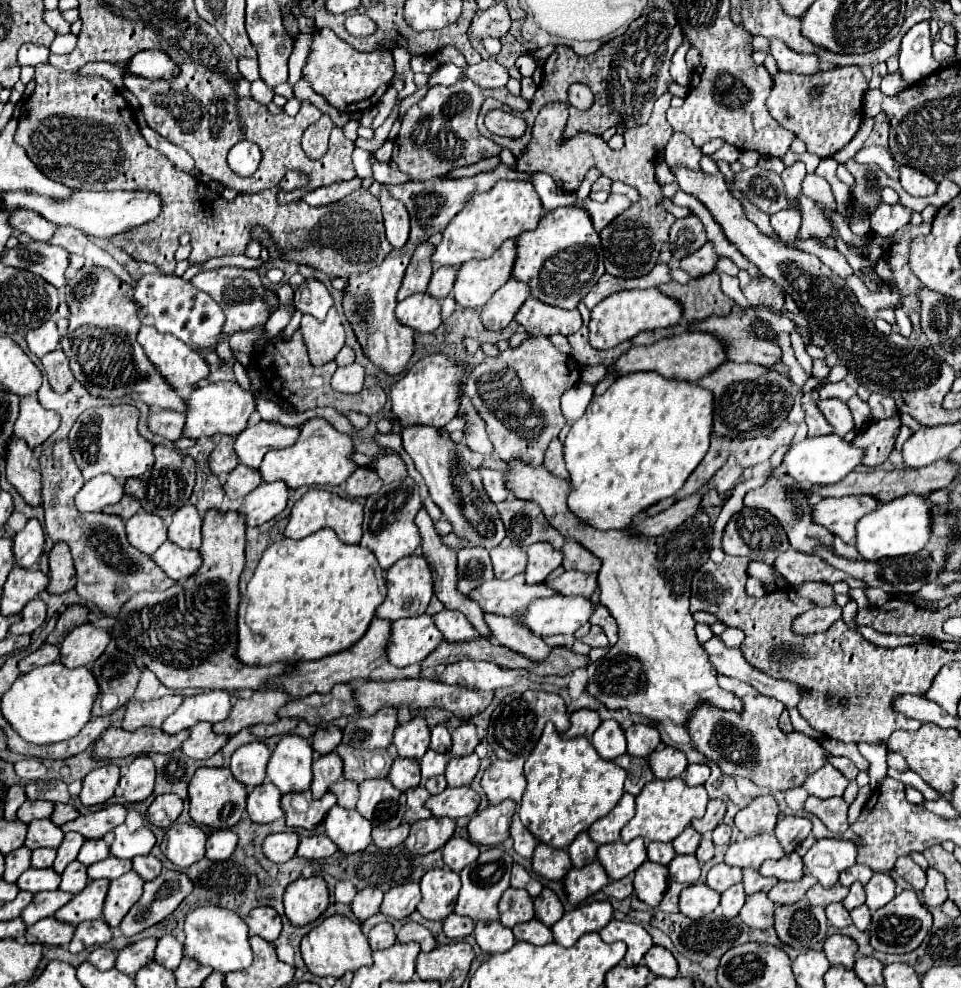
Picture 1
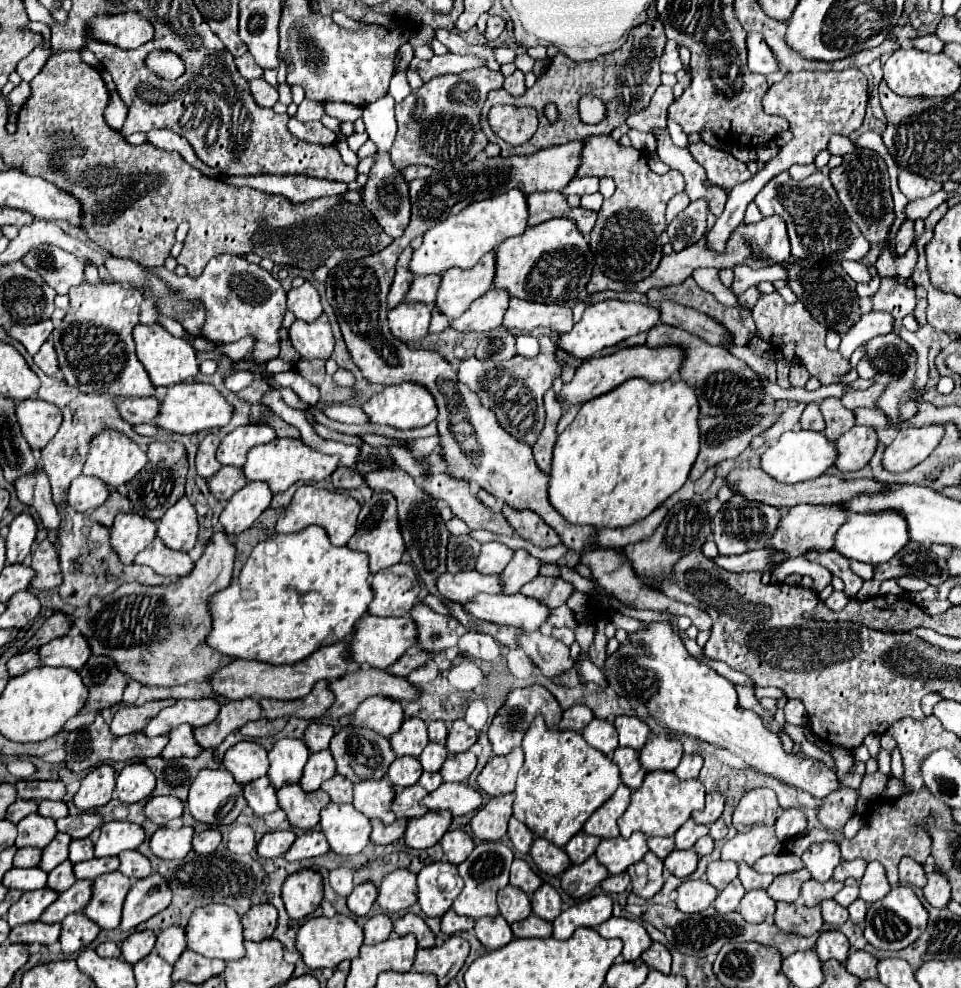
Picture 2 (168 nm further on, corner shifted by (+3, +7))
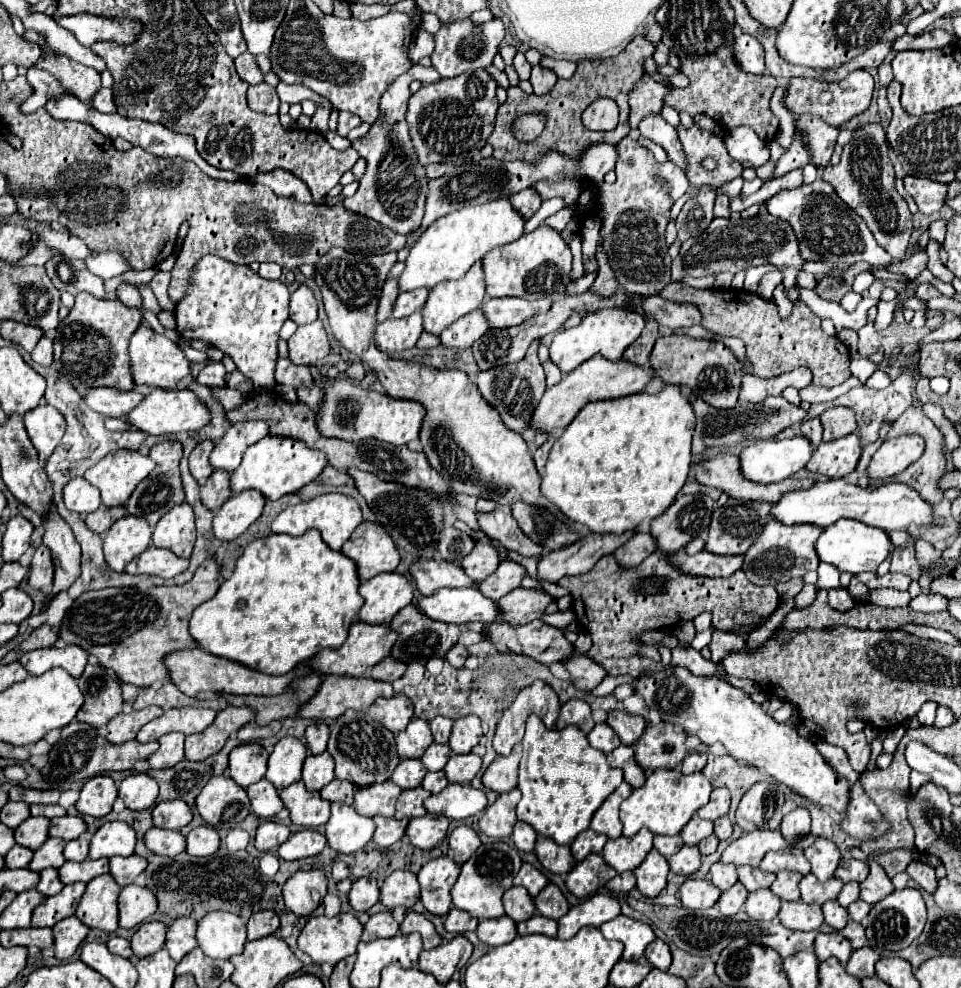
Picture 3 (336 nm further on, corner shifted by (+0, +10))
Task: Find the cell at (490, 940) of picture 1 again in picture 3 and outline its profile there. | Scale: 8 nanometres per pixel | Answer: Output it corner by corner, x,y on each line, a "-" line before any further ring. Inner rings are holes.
503,915
499,919
485,919
477,927
477,935
485,945
491,945
491,947
511,943
517,937
515,921
507,915

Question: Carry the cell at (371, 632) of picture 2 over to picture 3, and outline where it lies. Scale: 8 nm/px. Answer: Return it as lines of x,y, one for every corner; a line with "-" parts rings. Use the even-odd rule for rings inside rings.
355,621
349,629
347,641
339,649
323,649
317,653
317,657
311,659
313,671
321,673
333,673
333,675
353,675
353,677
363,677
371,673
371,667
375,667
379,661
389,657
391,647
395,645
399,633
391,629
389,625
371,625
365,621

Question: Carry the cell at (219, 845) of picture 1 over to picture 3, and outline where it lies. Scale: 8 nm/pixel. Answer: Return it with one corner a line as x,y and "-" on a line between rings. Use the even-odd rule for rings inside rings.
201,825
187,835
187,853
189,855
213,855
219,849
219,835
211,825

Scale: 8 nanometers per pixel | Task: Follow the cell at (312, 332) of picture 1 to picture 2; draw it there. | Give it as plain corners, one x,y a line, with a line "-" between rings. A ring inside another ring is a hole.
322,314
314,322
296,320
290,326
290,342
304,360
328,360
334,348
334,336
326,314

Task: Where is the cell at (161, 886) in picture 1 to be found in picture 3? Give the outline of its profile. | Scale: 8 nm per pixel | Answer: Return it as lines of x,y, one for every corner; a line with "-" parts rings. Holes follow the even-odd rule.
127,885
119,895
119,927
131,929
157,911
157,897
149,887

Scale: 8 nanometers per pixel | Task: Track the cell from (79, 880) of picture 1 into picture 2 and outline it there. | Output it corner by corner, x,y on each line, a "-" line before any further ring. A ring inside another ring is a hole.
66,860
48,874
48,884
46,886
60,894
60,892
68,890
74,882
76,882
76,878
74,878
74,872
72,872
72,862

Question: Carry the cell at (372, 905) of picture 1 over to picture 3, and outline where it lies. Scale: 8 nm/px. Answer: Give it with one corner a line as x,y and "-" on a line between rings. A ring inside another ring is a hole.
357,879
349,891
349,903
355,911
367,911
379,901
379,887
375,879

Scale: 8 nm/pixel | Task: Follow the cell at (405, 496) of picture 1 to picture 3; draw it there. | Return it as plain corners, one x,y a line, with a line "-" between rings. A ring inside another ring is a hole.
363,521
341,547
341,551
357,563
361,581
385,571
395,571
399,565
399,551
387,529
371,521

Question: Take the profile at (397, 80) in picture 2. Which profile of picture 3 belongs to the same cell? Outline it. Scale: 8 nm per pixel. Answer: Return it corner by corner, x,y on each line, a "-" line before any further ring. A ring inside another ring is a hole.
421,25
415,29
411,47
408,50
408,57
413,64
417,64
418,60
423,57
430,56
435,49
435,35
425,31

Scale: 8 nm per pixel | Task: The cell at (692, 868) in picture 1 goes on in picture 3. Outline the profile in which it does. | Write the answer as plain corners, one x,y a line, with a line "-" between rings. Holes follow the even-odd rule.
683,845
675,855
669,857
669,865
671,865
673,873
689,877
701,867
701,853
697,847

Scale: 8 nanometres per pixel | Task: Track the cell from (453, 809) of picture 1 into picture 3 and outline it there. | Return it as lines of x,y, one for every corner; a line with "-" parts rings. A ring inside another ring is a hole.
447,785
441,793
425,799
429,813
445,815
449,819
467,819
481,813
487,807
483,791
467,785

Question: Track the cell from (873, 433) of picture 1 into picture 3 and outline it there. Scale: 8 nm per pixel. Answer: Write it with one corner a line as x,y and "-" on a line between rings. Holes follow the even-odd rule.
855,433
835,439
835,441
821,441
817,447
817,453
813,455
813,461
809,461
807,469
813,473
821,473
833,479
847,477
851,471
855,471
861,457
861,443

